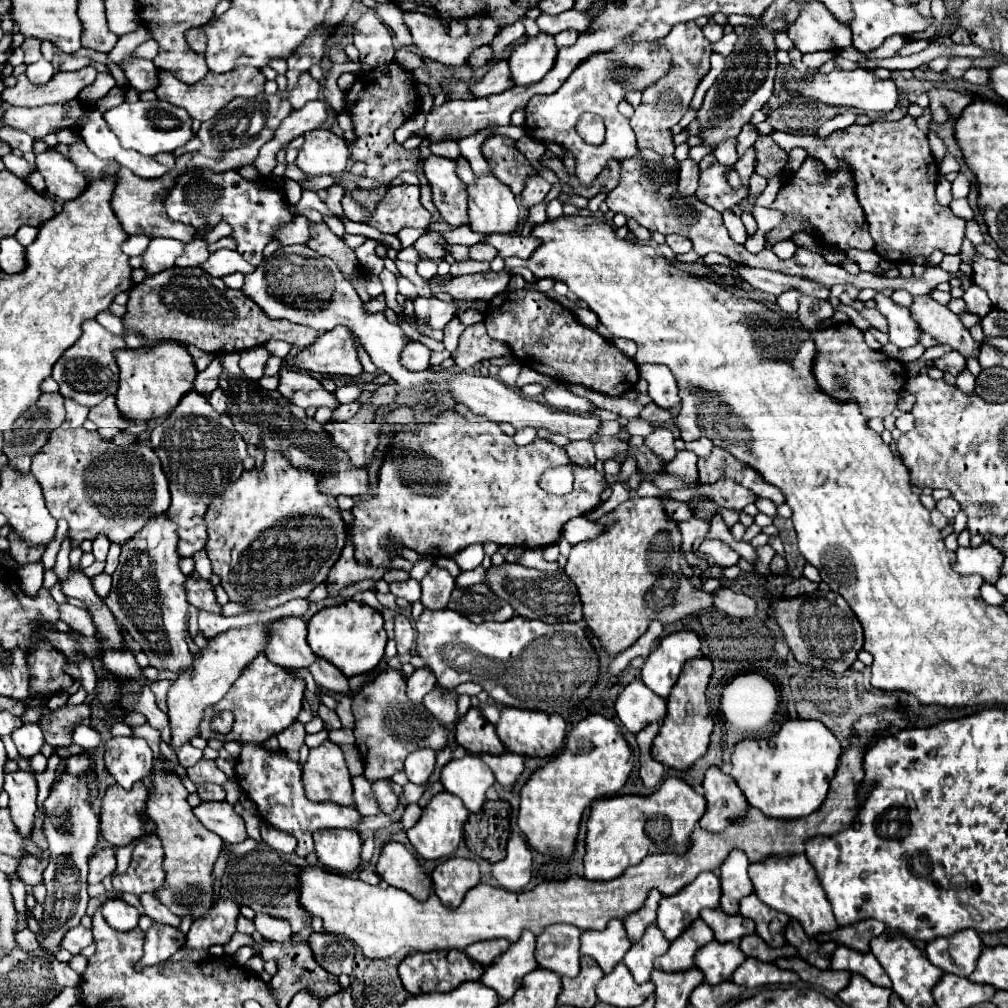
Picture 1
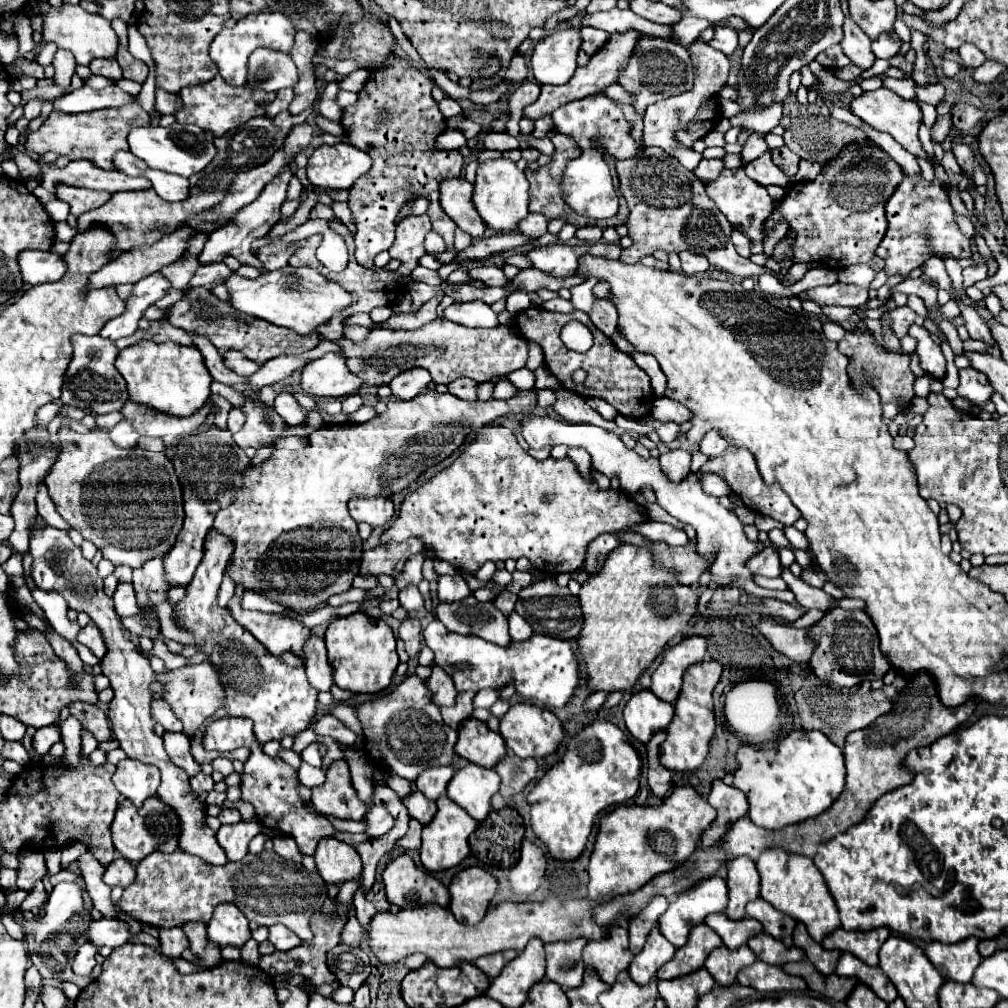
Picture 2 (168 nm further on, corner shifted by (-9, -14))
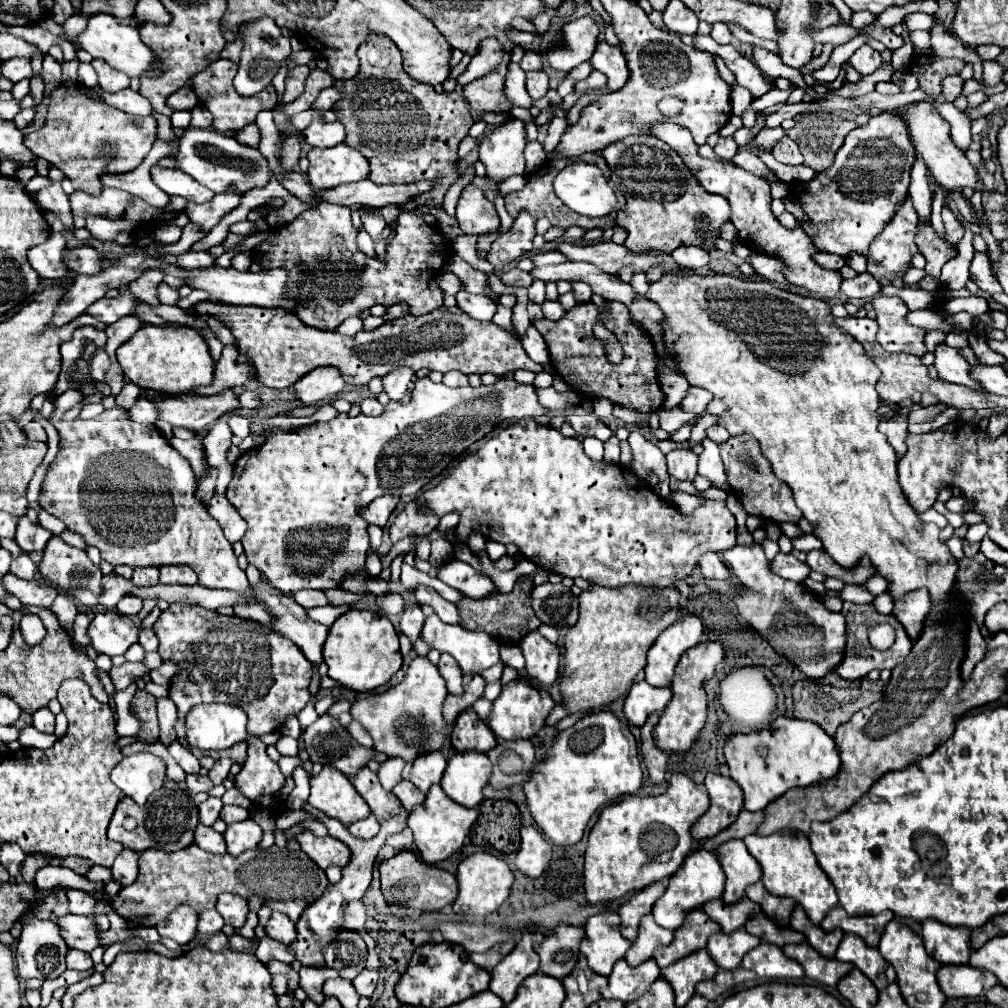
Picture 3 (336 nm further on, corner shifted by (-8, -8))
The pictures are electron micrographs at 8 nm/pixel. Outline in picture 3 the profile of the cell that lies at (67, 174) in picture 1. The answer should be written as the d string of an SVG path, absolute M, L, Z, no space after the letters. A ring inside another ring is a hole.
M103 188L101 196L89 196L77 190L69 200L75 216L119 216L119 212L127 208L127 200L131 200L131 196L117 188Z

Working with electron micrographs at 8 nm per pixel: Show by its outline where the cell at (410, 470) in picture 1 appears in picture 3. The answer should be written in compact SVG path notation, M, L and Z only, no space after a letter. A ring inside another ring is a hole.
M527 418L527 420L517 420L513 426L503 428L495 438L487 440L477 452L469 454L445 480L441 480L435 488L425 490L421 494L421 498L425 500L425 510L433 512L437 516L449 514L449 512L457 512L461 516L459 526L457 526L457 536L461 542L467 542L469 534L473 530L483 532L485 538L501 542L501 544L517 544L519 550L523 552L523 556L531 562L535 562L539 568L547 570L547 572L555 572L559 576L567 576L567 578L585 578L589 584L599 584L599 586L625 586L625 584L639 584L639 586L655 586L655 588L667 588L673 586L675 580L685 580L697 566L697 560L705 554L705 552L723 552L727 548L733 548L737 538L735 538L735 516L727 510L725 502L719 500L705 500L701 506L697 506L693 510L691 516L685 516L677 506L669 504L667 500L663 500L651 484L647 484L643 478L639 478L637 474L633 474L631 470L623 468L621 464L609 464L605 460L595 462L591 460L585 452L583 446L577 438L565 438L559 430L551 428L551 426L541 426L535 420Z

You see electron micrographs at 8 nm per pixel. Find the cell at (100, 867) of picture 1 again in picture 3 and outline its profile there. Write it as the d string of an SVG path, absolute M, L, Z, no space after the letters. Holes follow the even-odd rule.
M125 848L119 854L119 858L115 860L111 872L113 872L113 878L121 886L129 886L131 882L135 882L135 878L137 878L137 858L139 858L139 854L135 850Z

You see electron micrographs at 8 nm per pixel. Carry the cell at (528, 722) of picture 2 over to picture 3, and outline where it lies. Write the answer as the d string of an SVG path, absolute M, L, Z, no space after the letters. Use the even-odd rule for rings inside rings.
M517 678L513 682L505 684L501 688L499 698L493 700L487 724L491 726L495 736L501 738L501 740L519 740L519 738L529 740L545 726L545 718L553 710L553 706L555 706L555 702L553 702L553 698L549 696L549 692L545 688L533 686L527 680Z

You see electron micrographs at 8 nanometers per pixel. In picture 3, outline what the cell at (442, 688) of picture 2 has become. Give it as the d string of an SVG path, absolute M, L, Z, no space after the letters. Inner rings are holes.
M447 652L441 654L439 672L445 678L447 688L449 688L451 694L463 694L463 686L461 686L461 676L463 674L461 674L461 668L459 668L459 664L455 664L453 656L447 656Z

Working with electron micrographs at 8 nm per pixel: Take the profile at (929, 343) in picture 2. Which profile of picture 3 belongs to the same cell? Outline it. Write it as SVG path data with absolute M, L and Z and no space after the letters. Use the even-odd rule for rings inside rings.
M947 344L937 346L935 350L935 366L939 370L939 378L951 382L951 384L961 384L967 388L975 388L977 392L983 392L975 380L971 380L971 364L959 354L959 350L949 348Z

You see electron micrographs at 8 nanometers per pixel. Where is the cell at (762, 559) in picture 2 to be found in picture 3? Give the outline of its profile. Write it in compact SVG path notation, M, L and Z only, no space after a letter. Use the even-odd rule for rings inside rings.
M781 552L771 562L771 570L775 574L779 574L787 580L795 580L795 582L803 582L811 572L811 568L807 568L807 564L799 562L793 554L781 554Z

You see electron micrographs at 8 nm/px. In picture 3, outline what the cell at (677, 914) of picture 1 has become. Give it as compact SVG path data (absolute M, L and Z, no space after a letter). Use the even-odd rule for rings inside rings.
M695 848L683 860L683 864L675 872L675 876L669 878L669 884L667 884L665 892L657 900L657 904L653 906L651 914L653 914L653 918L655 918L655 922L659 926L663 926L667 930L677 930L691 910L701 908L707 900L721 898L723 884L725 884L725 876L723 876L723 868L721 868L717 856L713 852L709 852L709 850L705 850L705 848Z

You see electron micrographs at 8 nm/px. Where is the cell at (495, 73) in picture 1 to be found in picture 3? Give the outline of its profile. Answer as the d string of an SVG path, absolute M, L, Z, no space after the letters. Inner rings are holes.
M527 72L527 90L533 100L539 100L549 90L549 78L545 72Z

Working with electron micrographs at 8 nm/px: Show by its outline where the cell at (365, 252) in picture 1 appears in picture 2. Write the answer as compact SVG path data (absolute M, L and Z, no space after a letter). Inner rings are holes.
M390 56L388 66L384 70L372 70L370 72L370 78L368 78L366 86L358 94L358 102L344 108L342 126L346 128L346 136L350 138L350 144L364 150L372 158L372 168L368 170L368 174L360 176L354 182L354 186L350 188L350 198L348 198L348 206L352 210L352 222L356 226L356 234L354 234L356 252L354 252L354 256L360 262L360 266L364 266L366 270L374 268L374 256L378 252L388 250L392 246L394 220L396 220L400 208L404 206L404 202L408 202L410 198L424 196L424 198L430 200L428 216L432 220L436 220L436 222L432 222L432 230L438 232L446 240L446 250L448 252L454 250L452 248L454 230L458 226L444 214L444 210L440 206L438 184L444 178L458 178L460 170L464 166L464 158L458 150L450 150L450 152L436 152L434 150L434 138L446 130L446 122L444 122L444 116L438 110L438 102L430 94L432 86L434 86L432 78L418 72L418 68L414 68L408 58Z

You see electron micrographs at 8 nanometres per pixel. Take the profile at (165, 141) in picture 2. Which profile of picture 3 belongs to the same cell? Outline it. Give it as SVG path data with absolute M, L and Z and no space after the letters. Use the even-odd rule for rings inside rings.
M185 130L177 138L179 150L175 160L179 168L191 174L199 184L207 186L213 192L225 192L227 188L235 188L237 192L249 192L259 186L267 186L271 178L271 168L267 158L247 144L239 144L235 138L215 132L215 130Z

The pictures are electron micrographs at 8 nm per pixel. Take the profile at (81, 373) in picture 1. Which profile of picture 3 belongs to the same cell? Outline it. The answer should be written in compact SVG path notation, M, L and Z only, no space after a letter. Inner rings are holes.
M81 326L73 332L71 340L61 344L61 374L59 374L59 380L57 380L55 390L53 390L55 394L63 394L69 388L75 388L83 394L93 394L93 390L95 390L93 384L103 382L105 372L111 366L111 360L109 360L107 352L103 350L105 340L107 340L107 336L103 330L97 330L93 326Z

